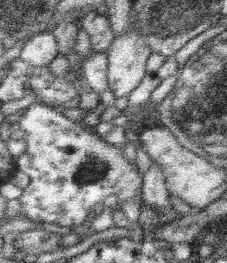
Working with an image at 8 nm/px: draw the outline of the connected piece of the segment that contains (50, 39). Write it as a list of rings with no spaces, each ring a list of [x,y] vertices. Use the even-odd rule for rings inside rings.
[[[46,30],[35,34],[24,44],[20,51],[20,58],[39,68],[49,66],[59,53],[59,44],[54,32]]]

